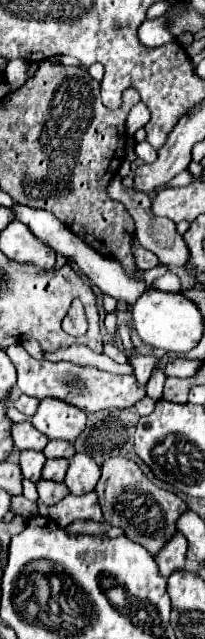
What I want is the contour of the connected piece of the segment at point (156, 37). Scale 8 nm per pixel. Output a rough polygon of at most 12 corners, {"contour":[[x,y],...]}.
{"contour":[[162,18],[144,20],[138,28],[138,40],[146,48],[158,48],[168,42],[170,32]]}

